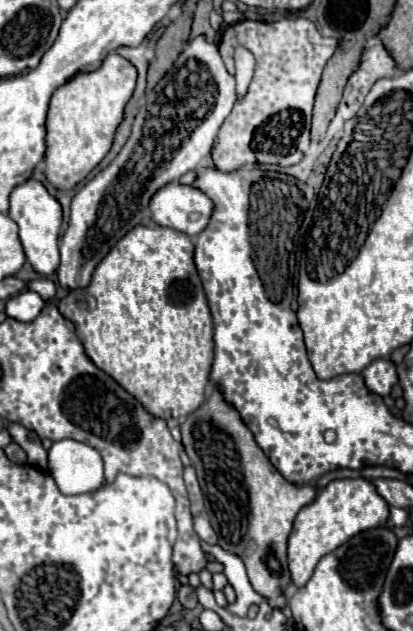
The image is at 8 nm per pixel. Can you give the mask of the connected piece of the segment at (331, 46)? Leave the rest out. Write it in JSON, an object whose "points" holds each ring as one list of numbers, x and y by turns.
{"points":[[284,18,276,22,254,22,254,20,242,20,232,26,228,26,220,40,220,54,230,74,234,74,234,50,236,46,248,48,256,58,256,68,252,82,248,86,248,92,242,100,236,100,232,112,224,120,220,132,218,132,218,148,214,144,212,158,214,164,218,164,220,172,234,172,236,168,244,164,276,164,276,166,294,166,304,158,304,152,310,146,310,120,312,120,312,106,316,88,320,82,320,74,338,48,336,38,324,38,316,24,308,18]]}

